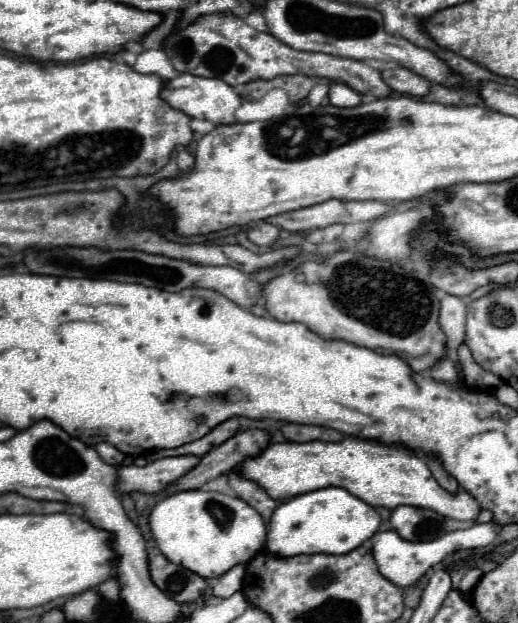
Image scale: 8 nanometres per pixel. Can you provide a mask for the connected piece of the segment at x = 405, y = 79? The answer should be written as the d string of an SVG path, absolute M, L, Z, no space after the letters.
M400 68L400 70L384 70L382 72L382 78L384 82L400 92L400 94L408 94L408 96L416 96L416 98L424 98L428 92L430 92L430 82L418 74L414 74L412 70L406 70L406 68Z

